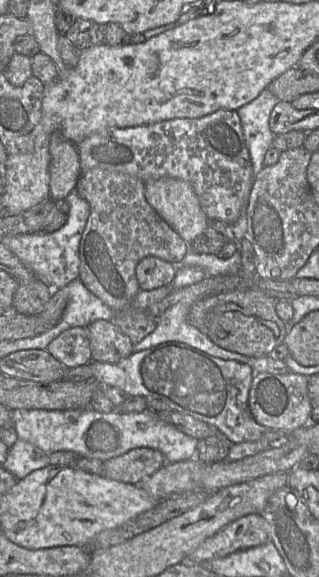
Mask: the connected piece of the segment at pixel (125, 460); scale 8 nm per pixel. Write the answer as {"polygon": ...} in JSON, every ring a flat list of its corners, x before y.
{"polygon":[[140,447,104,461,102,475,116,481,140,485,163,465,166,459,157,449]]}

